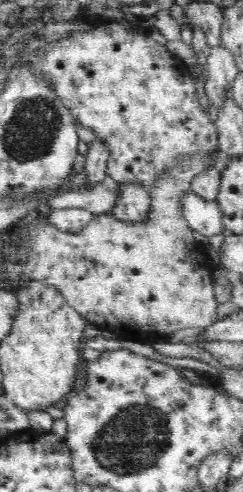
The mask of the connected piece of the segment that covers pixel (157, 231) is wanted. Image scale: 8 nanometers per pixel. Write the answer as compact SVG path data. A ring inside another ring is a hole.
M213 148L213 150L207 150L207 152L193 152L193 154L189 154L189 156L179 154L179 156L175 158L175 166L173 166L173 168L167 168L161 176L157 176L155 180L153 180L151 188L148 189L151 204L149 204L147 215L145 215L143 219L140 219L139 222L127 222L126 219L101 214L94 215L93 220L91 220L81 232L63 232L55 227L47 217L35 219L34 216L31 216L23 222L23 228L19 232L19 241L16 243L19 249L25 249L25 251L27 251L27 254L24 255L24 266L20 280L25 282L39 281L57 289L57 291L63 295L67 304L71 306L71 308L74 308L86 323L92 323L100 330L113 332L117 336L117 339L121 341L137 341L151 345L155 342L168 341L169 336L178 330L185 330L186 328L205 329L212 326L217 321L217 306L219 306L215 299L215 285L213 285L213 270L218 265L209 259L209 255L207 255L203 243L195 241L195 236L191 233L193 229L188 225L182 211L182 198L191 191L193 179L205 171L206 168L213 167L218 151L218 148Z

